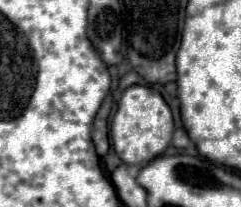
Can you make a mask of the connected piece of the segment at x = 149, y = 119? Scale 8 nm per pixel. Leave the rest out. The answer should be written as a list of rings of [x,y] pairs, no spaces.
[[[131,85],[119,101],[119,109],[110,123],[110,140],[117,157],[127,165],[145,165],[159,157],[171,143],[173,115],[161,93],[145,85]]]

